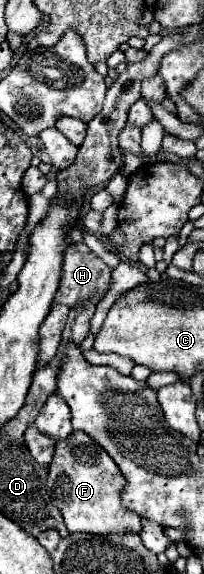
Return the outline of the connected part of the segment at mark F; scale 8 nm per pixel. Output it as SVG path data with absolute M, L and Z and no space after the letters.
M74 430L66 442L58 442L54 460L48 468L48 490L54 506L64 516L68 532L86 532L96 536L140 534L140 516L122 506L122 486L126 480L114 460L84 432Z

